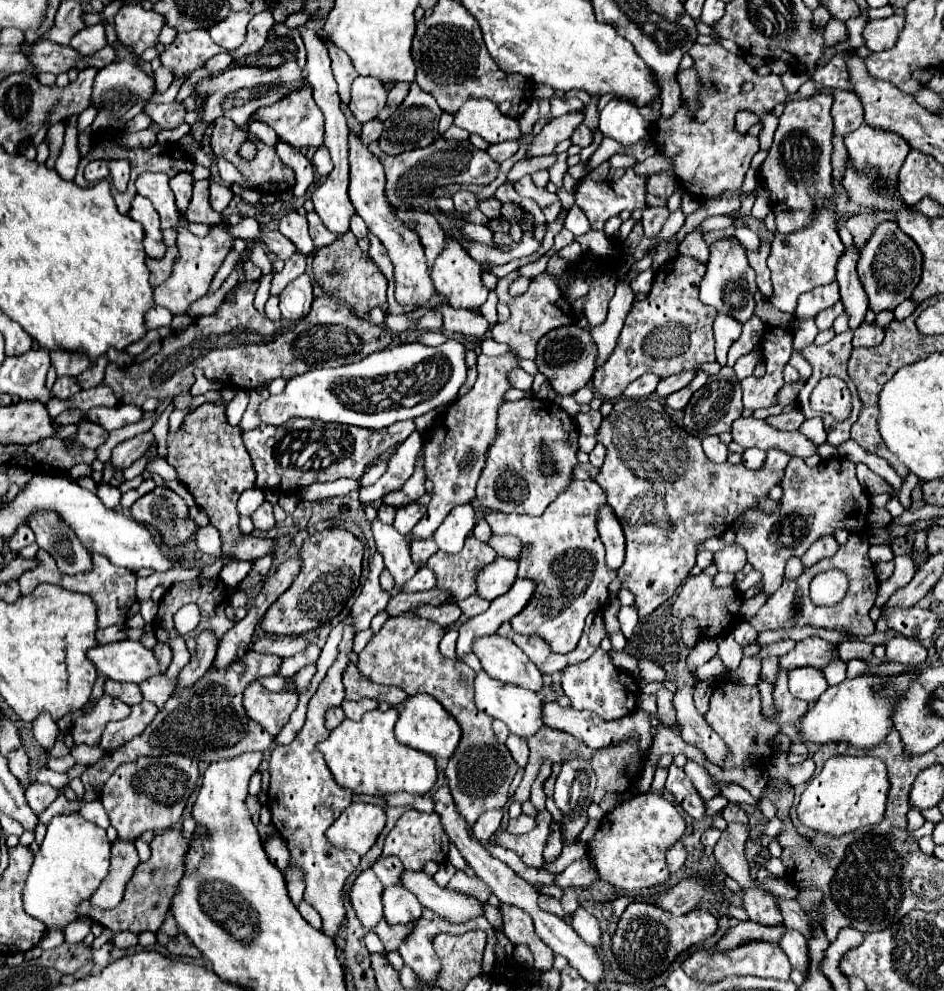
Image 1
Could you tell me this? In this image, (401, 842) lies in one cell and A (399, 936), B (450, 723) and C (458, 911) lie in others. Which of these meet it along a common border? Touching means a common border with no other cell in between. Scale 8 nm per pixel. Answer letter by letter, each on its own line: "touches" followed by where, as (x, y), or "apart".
A: apart
B: apart
C: touches (413, 871)

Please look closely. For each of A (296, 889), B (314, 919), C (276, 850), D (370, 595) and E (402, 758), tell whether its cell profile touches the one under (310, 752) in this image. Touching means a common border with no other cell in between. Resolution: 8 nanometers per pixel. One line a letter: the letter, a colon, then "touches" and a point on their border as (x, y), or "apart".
A: touches (302, 880)
B: touches (316, 911)
C: touches (288, 847)
D: touches (351, 627)
E: touches (328, 766)

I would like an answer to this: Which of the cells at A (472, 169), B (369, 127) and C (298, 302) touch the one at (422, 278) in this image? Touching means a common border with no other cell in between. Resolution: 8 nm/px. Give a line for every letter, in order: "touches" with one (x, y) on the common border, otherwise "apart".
A: touches (384, 175)
B: touches (362, 140)
C: apart

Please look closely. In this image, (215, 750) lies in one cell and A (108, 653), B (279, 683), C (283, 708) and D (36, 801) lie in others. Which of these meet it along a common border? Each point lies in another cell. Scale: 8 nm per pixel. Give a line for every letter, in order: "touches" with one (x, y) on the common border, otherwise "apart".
A: apart
B: touches (265, 676)
C: touches (247, 713)
D: touches (53, 801)

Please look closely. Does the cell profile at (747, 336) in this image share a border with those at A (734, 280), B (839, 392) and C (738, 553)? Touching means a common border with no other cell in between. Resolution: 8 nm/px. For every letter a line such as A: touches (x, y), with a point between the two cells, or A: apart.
A: touches (748, 318)
B: apart
C: apart

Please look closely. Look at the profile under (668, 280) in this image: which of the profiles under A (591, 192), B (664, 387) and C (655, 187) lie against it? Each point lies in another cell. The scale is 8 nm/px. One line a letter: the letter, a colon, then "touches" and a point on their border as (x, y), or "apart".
A: apart
B: touches (677, 373)
C: apart

